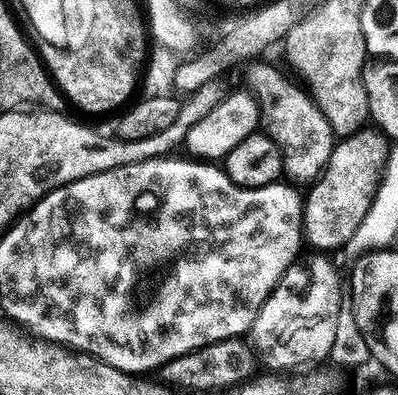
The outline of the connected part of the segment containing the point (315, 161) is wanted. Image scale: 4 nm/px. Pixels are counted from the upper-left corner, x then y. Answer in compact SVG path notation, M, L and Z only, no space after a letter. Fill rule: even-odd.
M261 62L248 65L247 88L257 97L257 104L261 108L263 131L279 146L285 167L284 175L294 185L312 185L324 172L331 158L331 150L335 143L331 126L327 118L323 118L323 110L319 110L312 96L296 79L288 80L273 64L257 63Z

